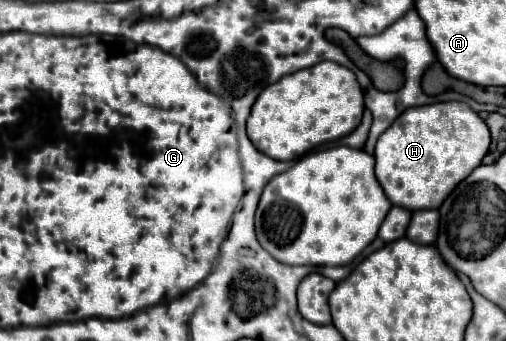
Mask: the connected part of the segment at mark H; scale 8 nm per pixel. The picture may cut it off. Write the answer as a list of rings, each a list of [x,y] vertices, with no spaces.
[[[440,102],[408,108],[378,138],[376,178],[388,200],[406,210],[440,208],[444,198],[482,164],[490,146],[486,122],[464,102]]]

